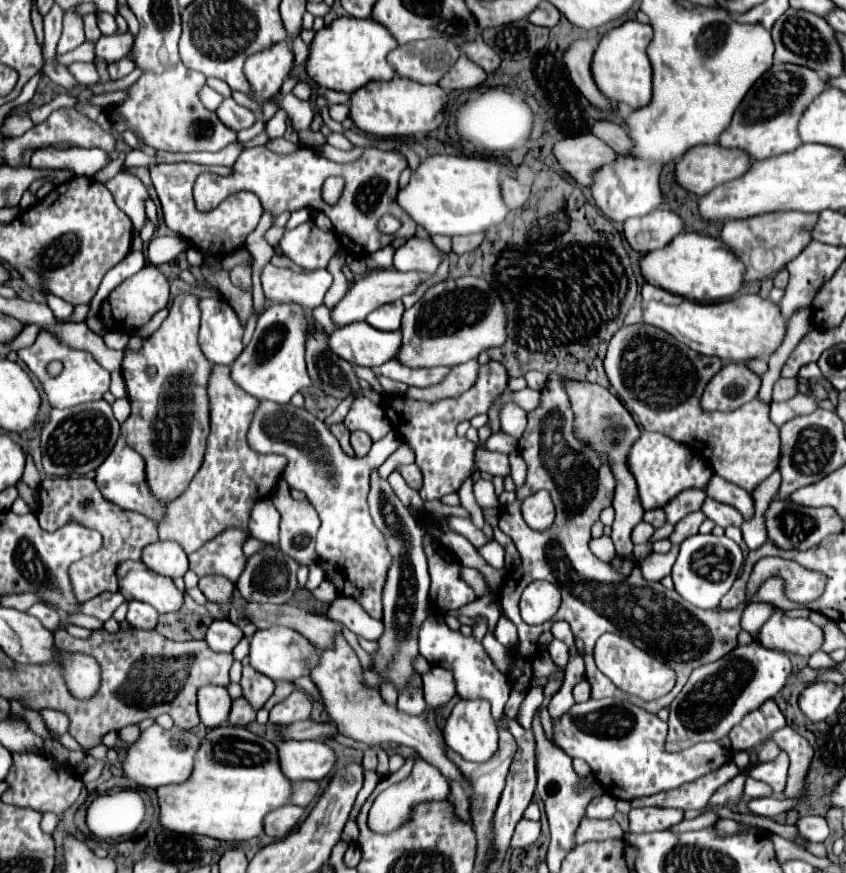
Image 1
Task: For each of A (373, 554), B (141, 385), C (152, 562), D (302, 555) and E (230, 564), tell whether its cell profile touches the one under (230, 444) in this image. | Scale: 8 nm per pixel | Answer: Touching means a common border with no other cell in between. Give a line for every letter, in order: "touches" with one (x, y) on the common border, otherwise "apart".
A: touches (256, 450)
B: touches (206, 437)
C: touches (177, 543)
D: touches (274, 486)
E: touches (216, 535)

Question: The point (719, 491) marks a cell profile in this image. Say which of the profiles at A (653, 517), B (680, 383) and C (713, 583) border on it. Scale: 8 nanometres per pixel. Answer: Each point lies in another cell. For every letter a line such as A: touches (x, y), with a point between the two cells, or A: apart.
A: apart
B: touches (733, 482)
C: apart

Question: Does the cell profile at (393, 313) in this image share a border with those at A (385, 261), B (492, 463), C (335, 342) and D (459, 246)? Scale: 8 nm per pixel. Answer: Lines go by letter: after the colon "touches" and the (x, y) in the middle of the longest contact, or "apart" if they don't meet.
A: apart
B: apart
C: touches (378, 328)
D: apart

